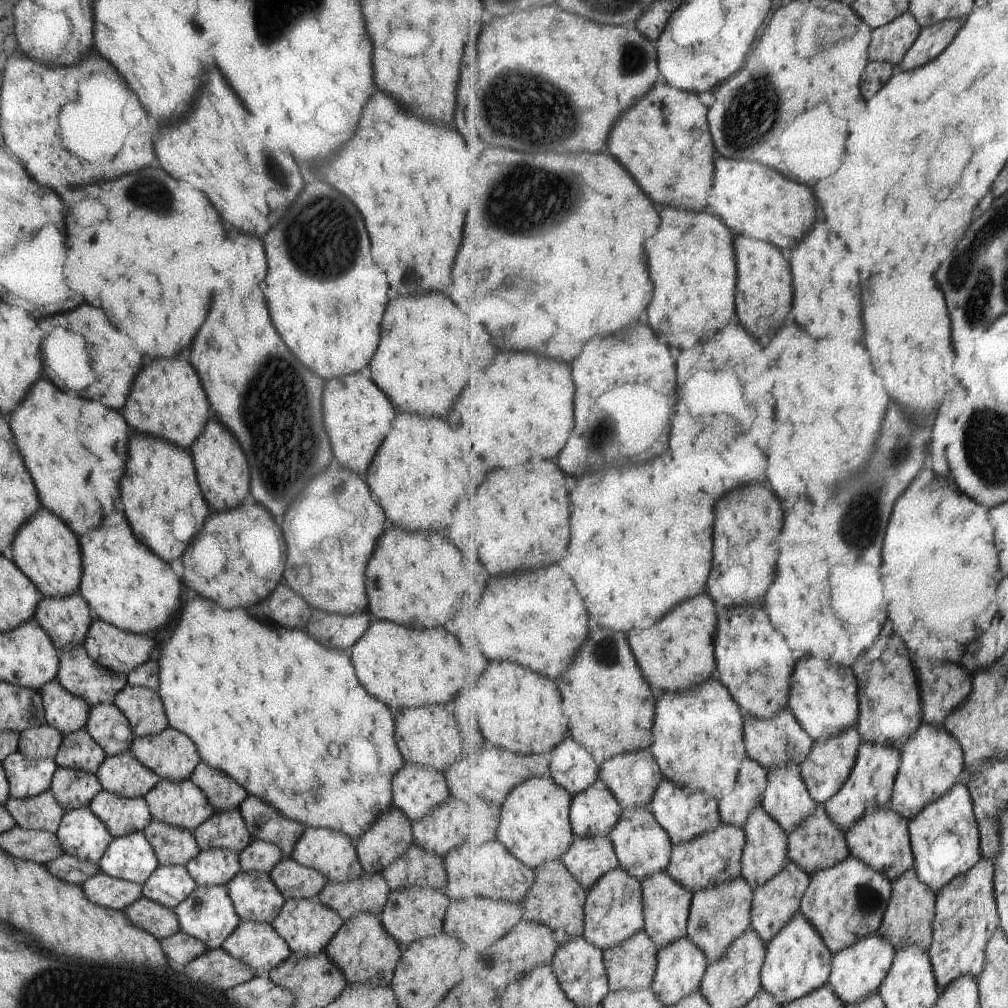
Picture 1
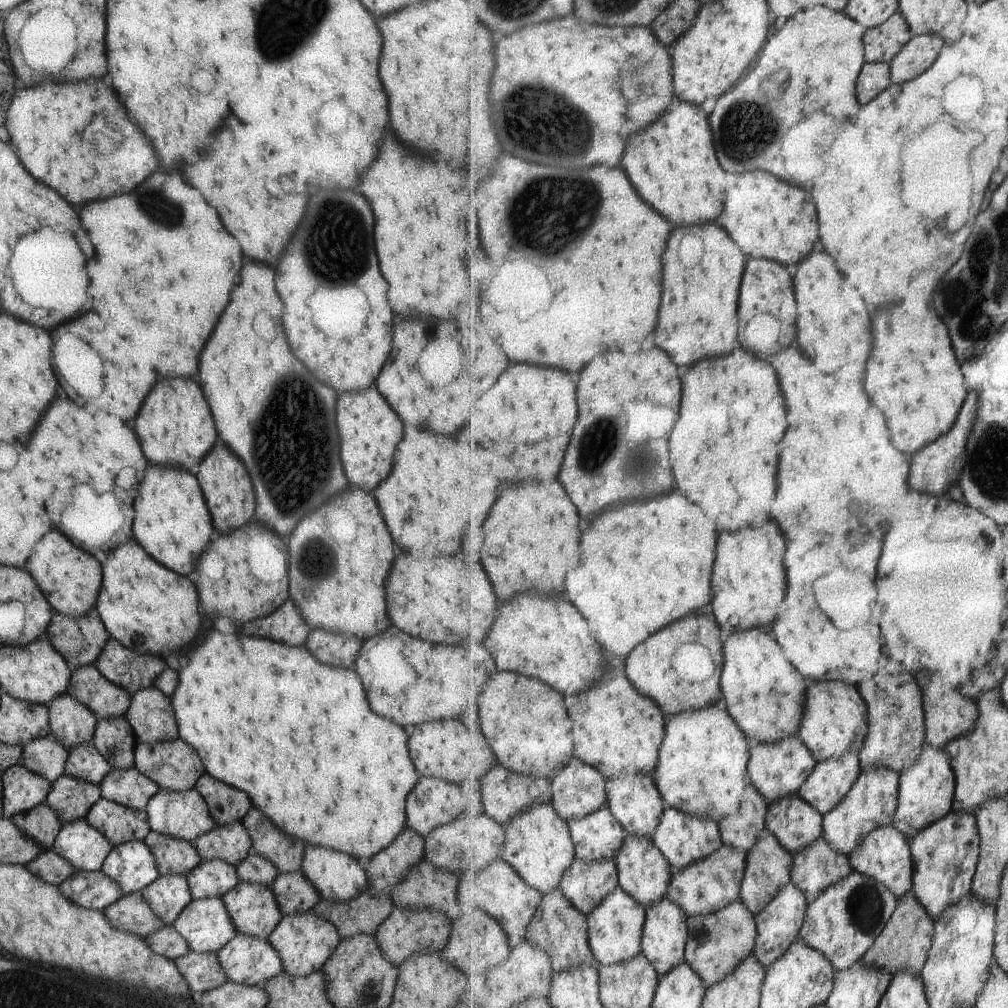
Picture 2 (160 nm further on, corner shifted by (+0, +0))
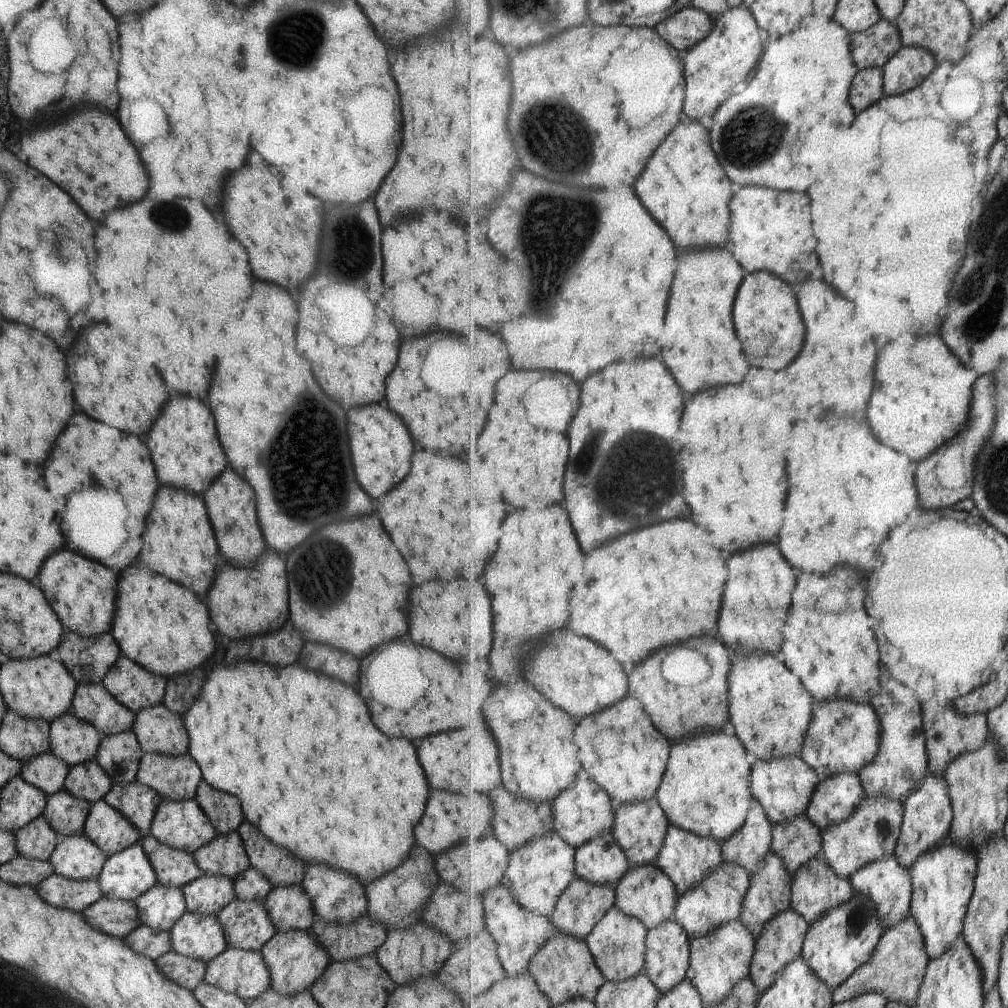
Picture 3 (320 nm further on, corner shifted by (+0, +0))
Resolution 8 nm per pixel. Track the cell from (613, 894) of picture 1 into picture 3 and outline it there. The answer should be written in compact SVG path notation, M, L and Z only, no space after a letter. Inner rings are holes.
M613 906L613 909L605 914L605 917L595 928L586 942L588 943L591 954L596 959L597 967L605 976L605 979L612 982L625 982L635 978L646 966L646 941L648 929L641 920L628 916L621 912L621 908Z

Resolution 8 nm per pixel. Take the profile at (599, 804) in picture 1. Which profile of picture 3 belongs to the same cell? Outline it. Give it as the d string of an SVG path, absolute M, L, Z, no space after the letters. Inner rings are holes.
M605 830L599 838L593 838L577 848L576 876L585 882L589 880L591 884L617 887L631 866L612 830Z

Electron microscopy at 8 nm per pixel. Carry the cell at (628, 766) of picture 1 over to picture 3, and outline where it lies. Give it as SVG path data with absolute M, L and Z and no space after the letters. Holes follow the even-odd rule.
M656 797L647 802L629 802L629 804L618 804L615 809L615 824L613 824L613 836L621 844L621 848L628 856L632 866L656 863L661 848L665 845L665 838L671 825L668 815Z

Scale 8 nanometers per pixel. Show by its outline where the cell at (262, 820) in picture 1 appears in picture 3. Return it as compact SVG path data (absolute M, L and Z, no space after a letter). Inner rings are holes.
M245 820L239 824L236 832L249 858L249 865L259 870L271 882L272 887L290 886L302 882L307 864L289 858L285 850L273 846L273 842L269 842L253 824Z

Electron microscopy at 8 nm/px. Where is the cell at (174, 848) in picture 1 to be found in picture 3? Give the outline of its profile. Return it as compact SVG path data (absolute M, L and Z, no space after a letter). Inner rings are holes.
M150 835L143 836L139 843L157 876L158 884L181 887L200 876L191 853L169 848Z

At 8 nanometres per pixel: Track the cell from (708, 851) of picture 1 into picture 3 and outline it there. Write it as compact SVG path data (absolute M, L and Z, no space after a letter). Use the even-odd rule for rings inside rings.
M725 861L719 868L715 868L715 871L711 872L703 882L685 890L677 898L675 918L692 938L709 936L715 930L727 926L729 922L739 920L743 913L743 900L749 893L750 887L749 870Z

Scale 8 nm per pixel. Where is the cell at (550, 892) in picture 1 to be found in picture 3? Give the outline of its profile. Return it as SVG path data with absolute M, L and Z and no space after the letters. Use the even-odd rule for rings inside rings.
M555 927L555 936L547 940L547 944L533 956L529 972L537 978L537 984L541 990L551 998L552 1006L565 1004L573 998L587 998L596 1001L601 986L605 985L607 979L597 967L596 959L591 954L586 940L581 940L571 934L563 934Z

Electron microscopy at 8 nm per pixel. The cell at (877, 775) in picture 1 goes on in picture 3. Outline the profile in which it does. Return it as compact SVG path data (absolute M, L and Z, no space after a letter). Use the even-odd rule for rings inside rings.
M864 794L863 802L851 814L849 820L823 832L824 851L822 856L829 862L839 878L849 878L863 866L889 858L896 853L901 828L904 822L904 802L889 798L871 798Z

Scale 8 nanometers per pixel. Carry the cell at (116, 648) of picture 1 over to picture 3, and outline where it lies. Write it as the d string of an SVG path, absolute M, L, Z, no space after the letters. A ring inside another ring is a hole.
M122 653L101 678L103 687L127 710L134 714L141 708L155 706L164 700L165 676L153 674L129 660Z

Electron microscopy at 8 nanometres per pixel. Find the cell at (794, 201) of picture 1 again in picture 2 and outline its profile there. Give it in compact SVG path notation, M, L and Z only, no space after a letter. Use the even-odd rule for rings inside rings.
M767 172L735 174L733 186L729 184L729 202L725 204L725 218L719 224L725 226L745 254L791 266L803 262L819 240L819 222L811 192L781 182Z

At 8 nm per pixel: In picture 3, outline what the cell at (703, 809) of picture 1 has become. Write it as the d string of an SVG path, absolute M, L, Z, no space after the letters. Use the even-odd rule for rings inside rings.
M670 825L665 845L661 848L655 864L673 880L680 896L685 890L703 882L711 872L715 871L715 868L724 864L722 846L723 842L715 840L715 838L705 838L705 836L699 836L699 834L693 834L693 832Z

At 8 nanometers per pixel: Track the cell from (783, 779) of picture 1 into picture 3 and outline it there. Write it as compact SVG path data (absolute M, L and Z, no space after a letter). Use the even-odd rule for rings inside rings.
M806 813L787 822L772 824L771 849L783 858L787 870L794 876L801 866L807 866L824 851L823 834Z

